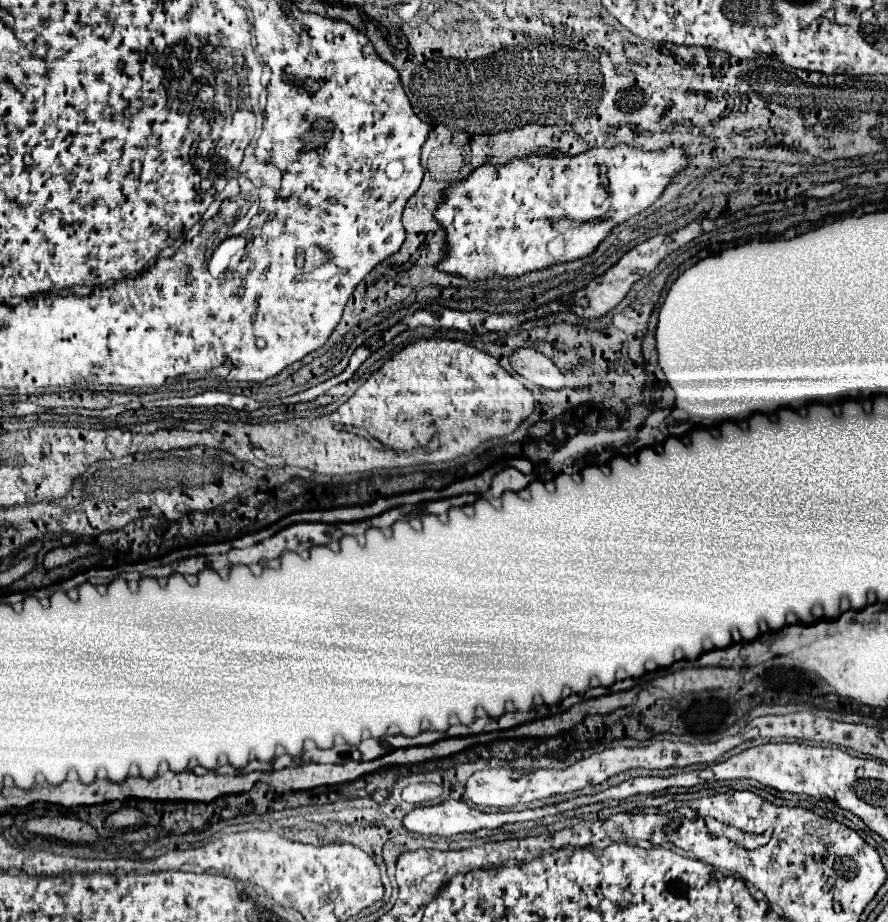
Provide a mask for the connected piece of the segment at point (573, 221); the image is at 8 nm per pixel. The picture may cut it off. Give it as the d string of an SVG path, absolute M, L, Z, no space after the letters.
M619 144L613 148L593 148L587 152L581 152L577 156L561 152L561 150L551 150L551 152L531 152L531 154L523 154L517 160L509 160L505 164L493 164L491 156L487 156L489 160L485 160L481 166L477 166L467 178L449 184L443 192L443 204L439 204L439 208L435 210L435 220L439 222L439 226L445 230L445 256L443 260L437 264L437 270L447 272L447 274L455 274L459 278L465 278L467 282L477 282L477 280L487 280L487 278L507 278L507 280L515 280L523 274L535 272L535 270L545 270L553 264L565 264L565 262L573 262L579 258L587 258L589 254L593 254L597 250L597 246L611 234L611 230L619 224L623 224L625 220L641 214L643 210L647 210L649 206L653 206L653 202L667 190L667 186L675 180L675 176L685 170L689 166L687 154L683 152L683 148L665 148L665 150L643 150L643 148L633 148L627 144Z

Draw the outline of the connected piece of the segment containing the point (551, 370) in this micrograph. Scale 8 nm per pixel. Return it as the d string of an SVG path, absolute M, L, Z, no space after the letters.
M521 348L511 354L509 362L519 376L545 390L563 390L567 386L563 372L545 354L537 350Z

